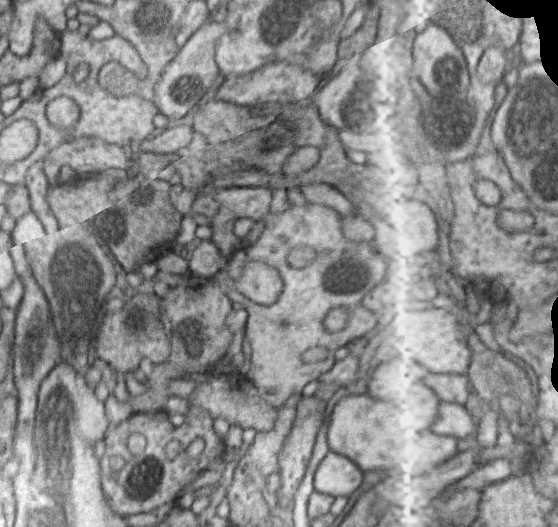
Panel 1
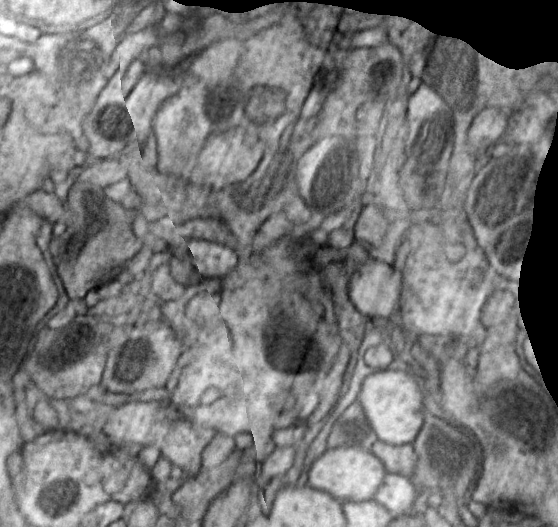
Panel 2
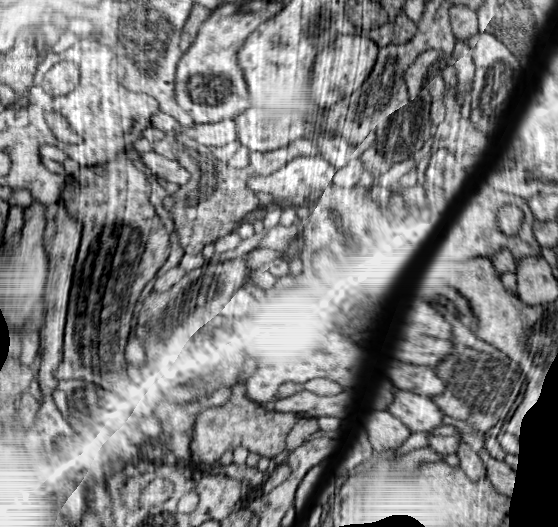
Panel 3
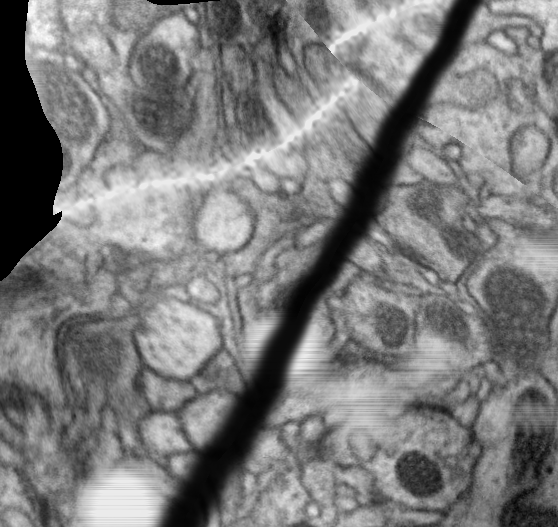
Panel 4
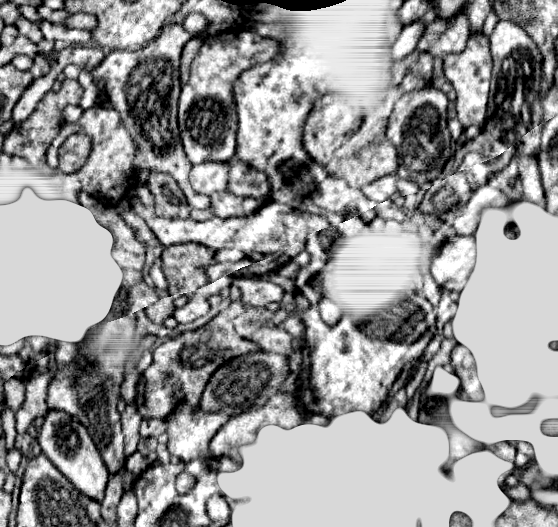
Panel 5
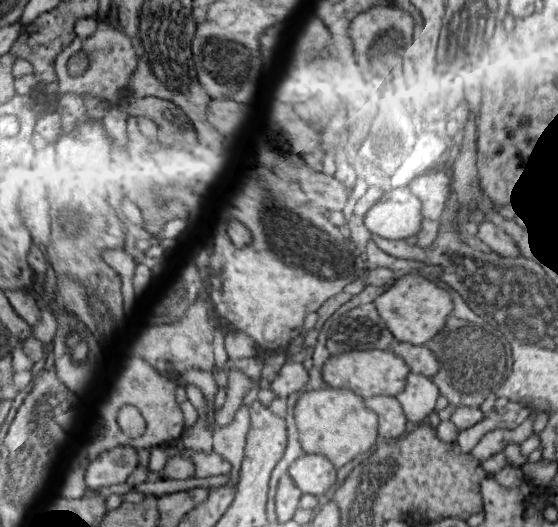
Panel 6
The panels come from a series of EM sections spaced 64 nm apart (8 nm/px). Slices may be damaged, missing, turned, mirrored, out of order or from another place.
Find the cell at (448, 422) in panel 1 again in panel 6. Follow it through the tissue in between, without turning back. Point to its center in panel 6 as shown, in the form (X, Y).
(417, 400)

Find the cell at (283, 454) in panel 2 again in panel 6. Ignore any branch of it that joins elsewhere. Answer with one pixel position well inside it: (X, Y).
(293, 377)

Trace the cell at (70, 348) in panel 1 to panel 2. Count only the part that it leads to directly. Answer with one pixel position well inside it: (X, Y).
(13, 288)

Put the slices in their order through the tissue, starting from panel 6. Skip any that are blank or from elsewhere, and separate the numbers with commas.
6, 5, 3, 2, 4, 1

